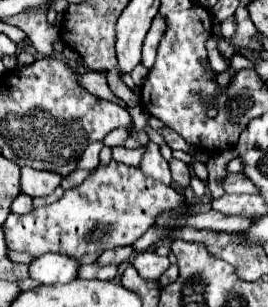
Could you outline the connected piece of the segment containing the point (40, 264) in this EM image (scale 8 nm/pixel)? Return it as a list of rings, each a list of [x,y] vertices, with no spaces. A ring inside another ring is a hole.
[[[46,253],[36,257],[30,265],[30,277],[42,285],[54,283],[70,283],[76,279],[78,263],[70,261],[70,257],[58,257],[56,253]]]

